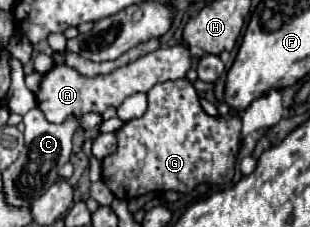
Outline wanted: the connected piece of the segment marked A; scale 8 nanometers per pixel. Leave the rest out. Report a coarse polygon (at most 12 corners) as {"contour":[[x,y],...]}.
{"contour":[[185,46],[159,48],[109,74],[57,64],[35,94],[49,122],[103,114],[159,82],[185,78]]}

